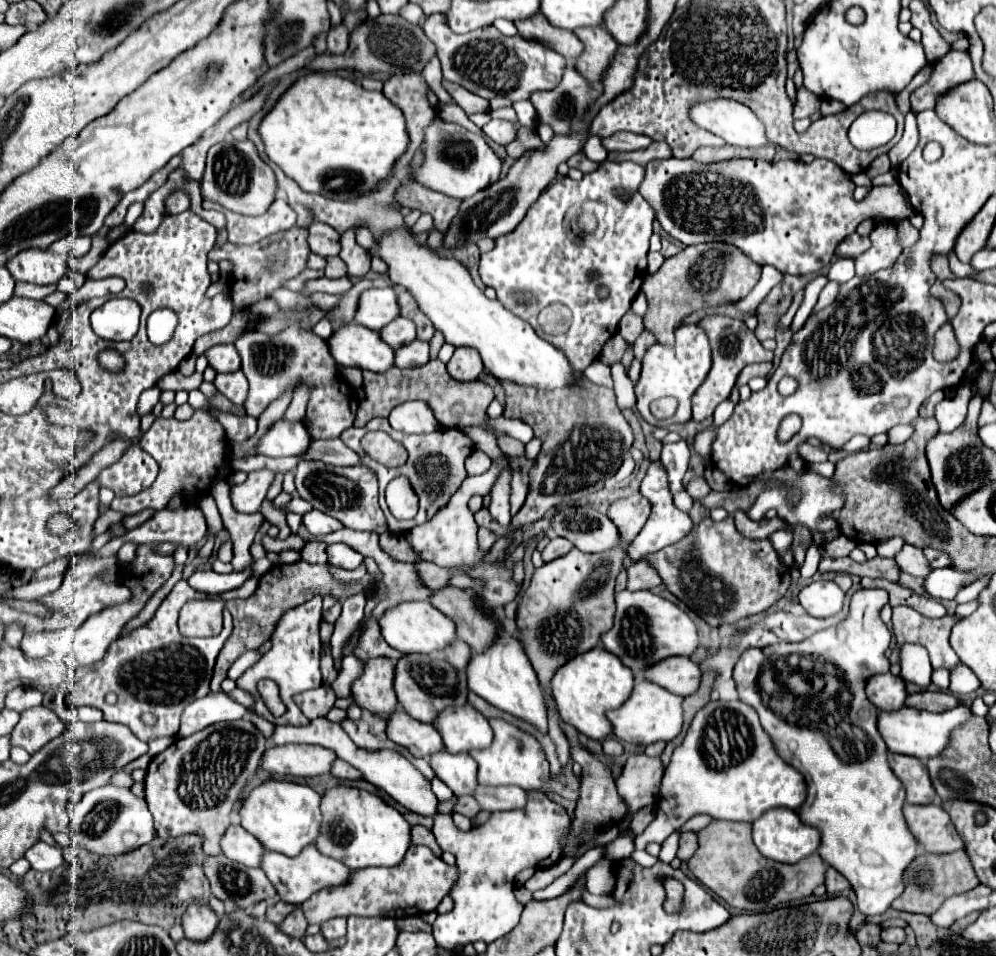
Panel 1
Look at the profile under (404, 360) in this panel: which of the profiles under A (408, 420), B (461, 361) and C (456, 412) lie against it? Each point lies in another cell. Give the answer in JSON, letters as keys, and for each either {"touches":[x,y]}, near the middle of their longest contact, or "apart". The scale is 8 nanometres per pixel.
{"A":"apart","B":"apart","C":{"touches":[411,367]}}

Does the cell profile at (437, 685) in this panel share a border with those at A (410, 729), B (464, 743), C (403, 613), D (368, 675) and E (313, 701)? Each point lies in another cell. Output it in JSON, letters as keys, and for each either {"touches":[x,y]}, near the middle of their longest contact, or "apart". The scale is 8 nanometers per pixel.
{"A":{"touches":[413,717]},"B":{"touches":[446,707]},"C":{"touches":[419,652]},"D":{"touches":[393,686]},"E":"apart"}

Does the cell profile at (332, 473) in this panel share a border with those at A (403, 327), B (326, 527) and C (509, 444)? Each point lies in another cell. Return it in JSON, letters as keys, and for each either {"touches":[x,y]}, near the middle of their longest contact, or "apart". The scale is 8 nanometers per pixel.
{"A":"apart","B":{"touches":[329,515]},"C":"apart"}

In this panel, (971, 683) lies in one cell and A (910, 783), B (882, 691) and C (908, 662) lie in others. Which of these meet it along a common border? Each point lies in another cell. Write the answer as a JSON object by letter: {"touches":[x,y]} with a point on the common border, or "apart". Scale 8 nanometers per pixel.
{"A":"apart","B":"apart","C":"apart"}

